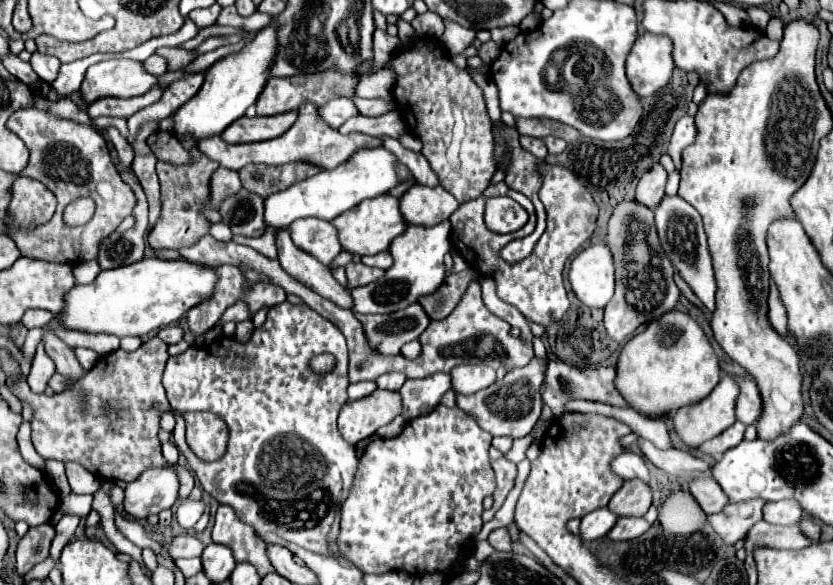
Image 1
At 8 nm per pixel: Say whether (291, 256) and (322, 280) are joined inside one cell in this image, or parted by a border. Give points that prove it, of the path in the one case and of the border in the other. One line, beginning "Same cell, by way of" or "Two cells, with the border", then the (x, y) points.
Same cell, by way of (309, 274)

